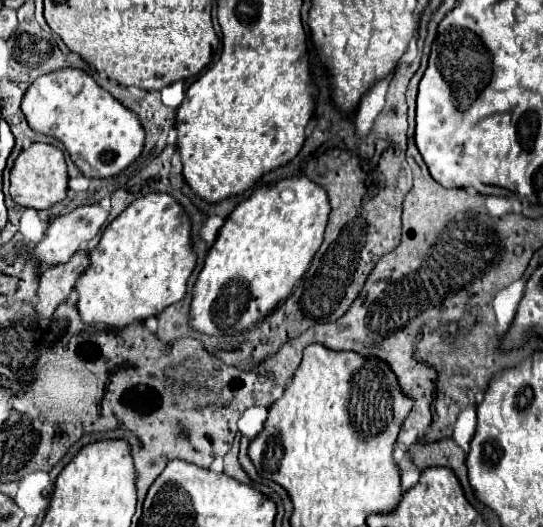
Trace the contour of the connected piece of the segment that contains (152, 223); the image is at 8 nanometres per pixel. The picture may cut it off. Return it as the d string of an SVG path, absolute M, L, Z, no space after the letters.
M153 192L131 202L119 218L115 218L101 236L97 248L89 254L91 266L77 280L75 290L79 292L77 308L87 324L107 324L107 326L127 326L135 320L145 320L157 316L167 306L185 298L187 280L197 264L197 254L191 242L191 220L185 208L171 196L163 192Z

